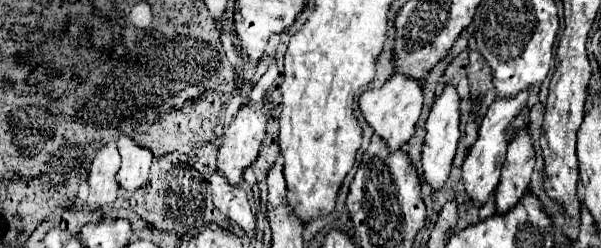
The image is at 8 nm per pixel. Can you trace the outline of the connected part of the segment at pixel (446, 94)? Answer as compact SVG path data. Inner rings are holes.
M446 86L444 92L436 98L432 112L426 122L426 138L422 146L422 182L430 184L432 190L440 190L448 180L450 166L456 154L456 146L460 140L460 96L454 86Z

